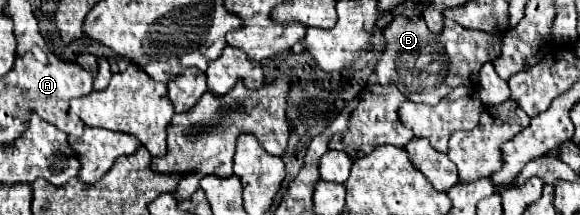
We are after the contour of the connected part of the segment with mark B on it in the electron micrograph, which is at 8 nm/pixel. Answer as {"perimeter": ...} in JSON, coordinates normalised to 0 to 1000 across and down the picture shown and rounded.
{"perimeter":[[[681,79],[664,135],[667,219],[660,265],[650,293],[650,377],[657,395],[681,386],[691,433],[716,479],[753,488],[778,414],[826,377],[826,321],[836,284],[847,284],[850,256],[864,228],[864,181],[833,144],[805,144],[802,126],[767,88],[767,126],[757,163],[743,153],[729,88],[698,88]]]}

